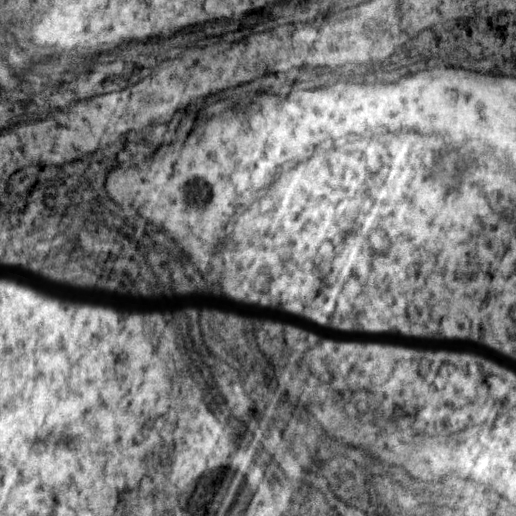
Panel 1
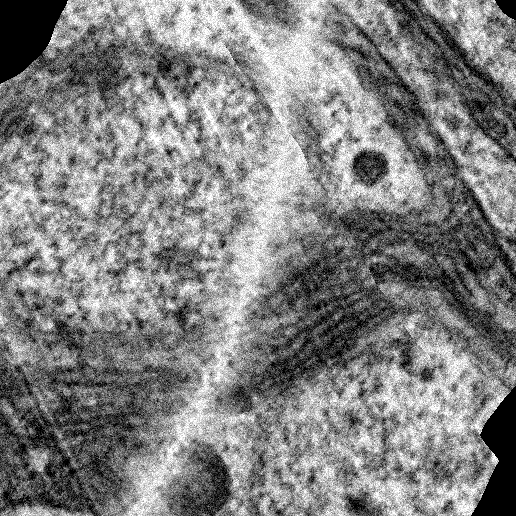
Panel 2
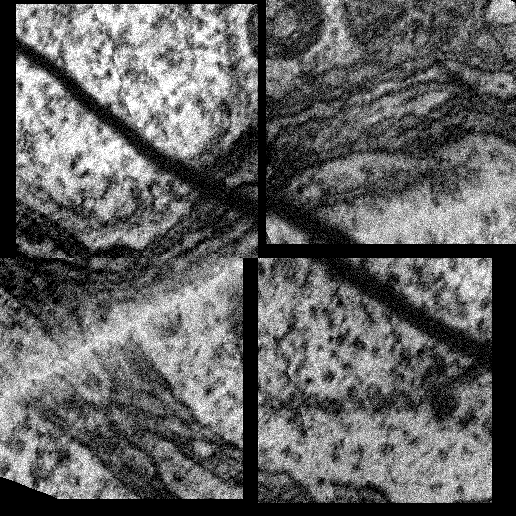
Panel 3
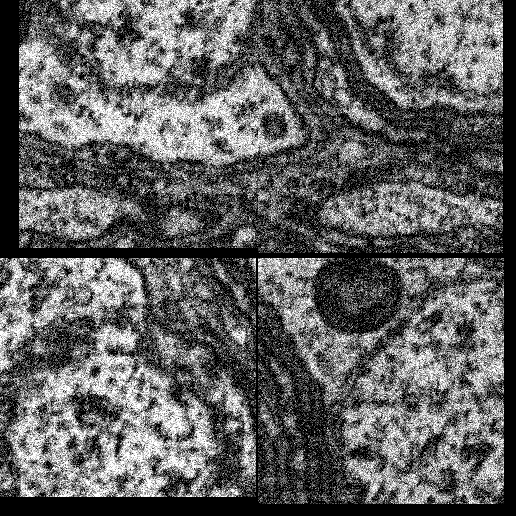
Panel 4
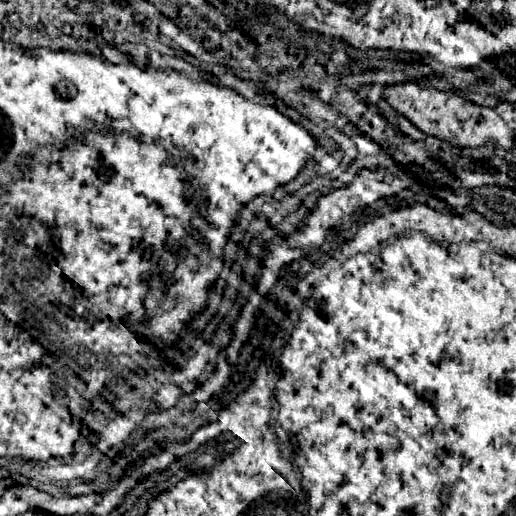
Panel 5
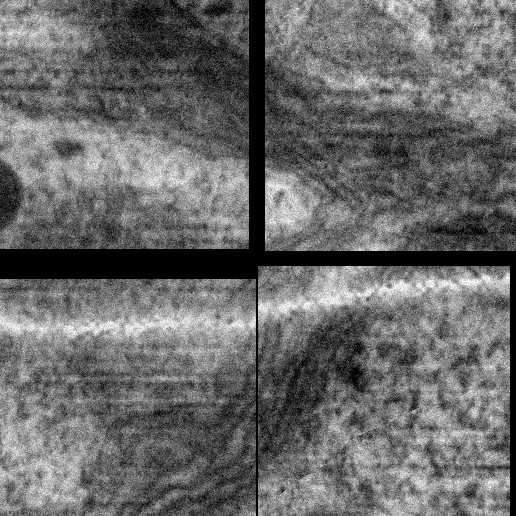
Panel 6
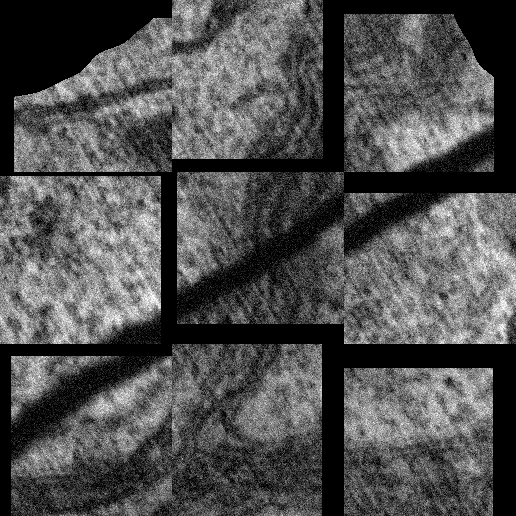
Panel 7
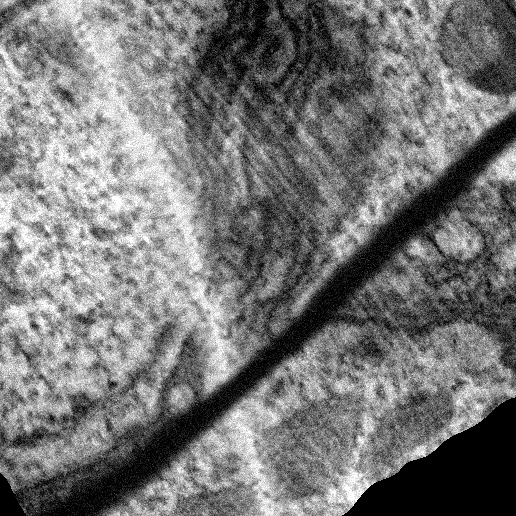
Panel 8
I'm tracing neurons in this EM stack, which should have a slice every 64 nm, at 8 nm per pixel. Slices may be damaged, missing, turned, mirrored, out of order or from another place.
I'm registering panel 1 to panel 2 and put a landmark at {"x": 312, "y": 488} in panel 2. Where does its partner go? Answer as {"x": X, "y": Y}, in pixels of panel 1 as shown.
{"x": 113, "y": 449}

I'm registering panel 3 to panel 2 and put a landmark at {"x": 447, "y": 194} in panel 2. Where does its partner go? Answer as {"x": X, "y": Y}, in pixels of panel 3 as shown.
{"x": 65, "y": 319}

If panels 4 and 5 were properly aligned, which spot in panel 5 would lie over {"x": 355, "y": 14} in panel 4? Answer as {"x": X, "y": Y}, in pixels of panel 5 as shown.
{"x": 337, "y": 283}

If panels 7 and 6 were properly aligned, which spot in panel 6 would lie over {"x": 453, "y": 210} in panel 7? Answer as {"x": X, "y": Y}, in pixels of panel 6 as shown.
{"x": 46, "y": 354}

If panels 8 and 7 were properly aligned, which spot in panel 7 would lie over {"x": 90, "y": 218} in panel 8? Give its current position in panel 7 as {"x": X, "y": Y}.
{"x": 123, "y": 310}

